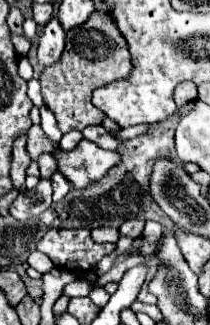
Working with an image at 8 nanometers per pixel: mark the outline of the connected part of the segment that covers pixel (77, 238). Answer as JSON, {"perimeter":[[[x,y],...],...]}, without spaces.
{"perimeter":[[[88,228],[78,230],[48,230],[38,242],[38,250],[44,252],[58,268],[70,272],[88,272],[110,254],[116,244],[96,244],[90,238]]]}

